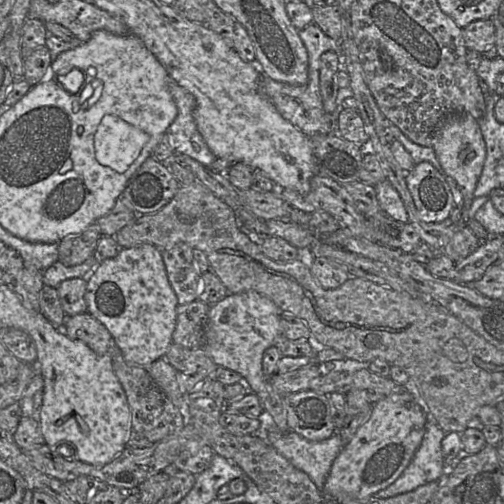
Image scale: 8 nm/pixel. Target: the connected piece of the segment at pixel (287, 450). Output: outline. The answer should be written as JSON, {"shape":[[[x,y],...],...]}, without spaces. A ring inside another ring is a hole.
{"shape":[[[262,423],[258,432],[293,466],[305,472],[320,491],[323,490],[333,461],[343,448],[338,432],[322,441],[307,440],[291,430],[268,429]]]}

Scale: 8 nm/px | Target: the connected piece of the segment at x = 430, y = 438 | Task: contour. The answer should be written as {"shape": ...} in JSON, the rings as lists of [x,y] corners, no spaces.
{"shape":[[[428,417],[422,441],[408,466],[391,485],[372,496],[376,499],[390,498],[442,478],[447,472],[441,445],[445,435]]]}

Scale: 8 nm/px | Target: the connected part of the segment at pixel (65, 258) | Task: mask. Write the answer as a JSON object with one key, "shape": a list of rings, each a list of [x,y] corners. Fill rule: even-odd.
{"shape":[[[91,224],[79,234],[62,239],[58,248],[58,261],[65,266],[76,266],[94,255],[96,245],[101,238],[98,224]]]}

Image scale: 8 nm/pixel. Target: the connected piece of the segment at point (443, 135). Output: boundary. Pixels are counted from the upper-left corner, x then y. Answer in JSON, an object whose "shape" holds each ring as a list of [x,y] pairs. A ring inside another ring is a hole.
{"shape":[[[468,114],[448,115],[441,122],[432,147],[444,172],[456,182],[463,199],[472,203],[473,193],[481,176],[486,157],[486,146],[479,120]]]}

